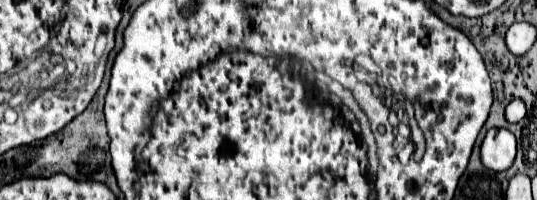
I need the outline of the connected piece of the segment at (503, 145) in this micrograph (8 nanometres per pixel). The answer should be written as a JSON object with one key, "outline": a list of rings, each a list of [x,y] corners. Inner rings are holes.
{"outline":[[[506,128],[488,130],[488,134],[480,146],[482,164],[492,172],[504,172],[512,166],[514,156],[516,156],[514,134]]]}

